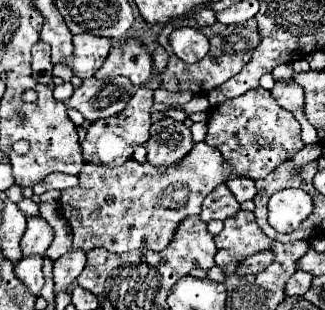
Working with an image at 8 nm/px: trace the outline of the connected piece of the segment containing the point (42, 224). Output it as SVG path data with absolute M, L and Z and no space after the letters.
M40 215L28 217L28 227L22 237L22 253L24 255L30 255L30 253L44 255L44 251L52 243L52 239L54 239L54 231L46 223L46 219L42 219Z

